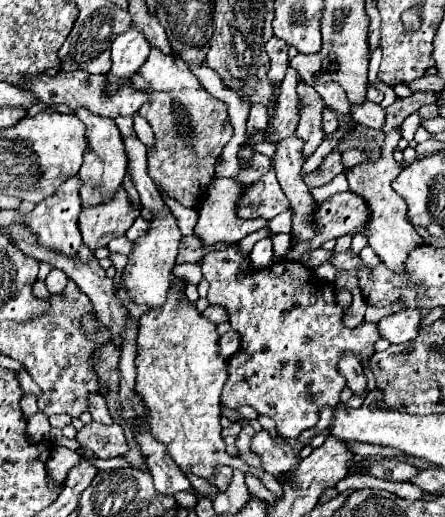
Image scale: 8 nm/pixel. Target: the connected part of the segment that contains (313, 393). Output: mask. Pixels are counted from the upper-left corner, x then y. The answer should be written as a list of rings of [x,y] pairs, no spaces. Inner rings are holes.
[[[227,242],[223,250],[211,250],[205,260],[201,260],[203,278],[209,282],[207,300],[219,304],[229,314],[231,330],[241,336],[241,348],[227,360],[229,380],[223,386],[221,402],[229,408],[243,404],[253,406],[259,414],[265,414],[277,422],[277,430],[285,438],[297,438],[303,430],[313,428],[319,420],[319,410],[323,406],[337,406],[341,390],[347,386],[341,376],[337,362],[345,352],[353,352],[361,362],[371,360],[375,354],[375,342],[381,338],[377,324],[361,322],[355,328],[343,324],[345,308],[335,298],[333,282],[319,278],[303,262],[277,260],[267,268],[241,270],[241,264],[249,258],[239,248],[239,242]]]

